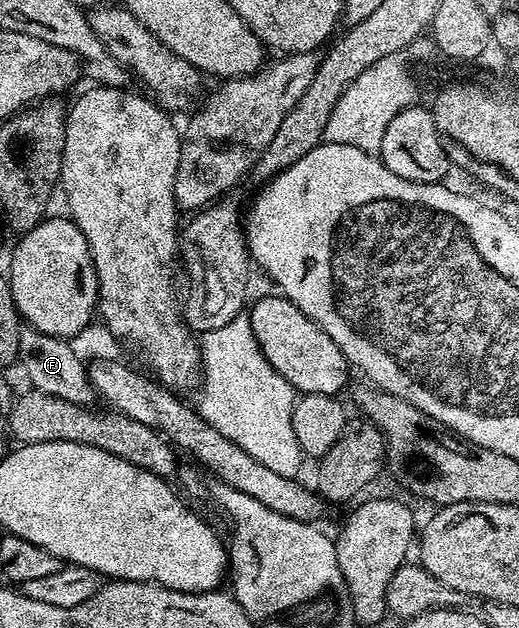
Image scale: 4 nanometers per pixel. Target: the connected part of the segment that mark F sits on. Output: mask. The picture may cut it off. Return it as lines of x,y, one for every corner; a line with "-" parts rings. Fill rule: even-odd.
30,324
24,325
19,332
18,365
23,365
23,370
31,381
28,382
30,389
57,396
61,400
69,400
69,404
94,407
97,395
93,384
87,379
87,366
79,359
78,352
71,345
66,338
46,334

